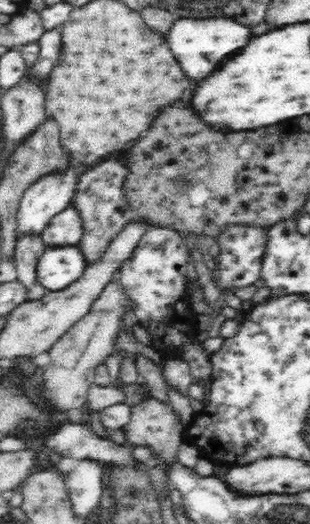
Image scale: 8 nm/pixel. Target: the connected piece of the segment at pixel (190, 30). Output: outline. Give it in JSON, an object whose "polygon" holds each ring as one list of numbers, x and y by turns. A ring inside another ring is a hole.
{"polygon":[[179,19,171,27,171,33,167,37,167,45,181,67,183,75,196,85,205,83,207,77,213,75,213,71,219,70,221,65,235,54,237,49,245,47,249,41,249,27,231,19]]}

